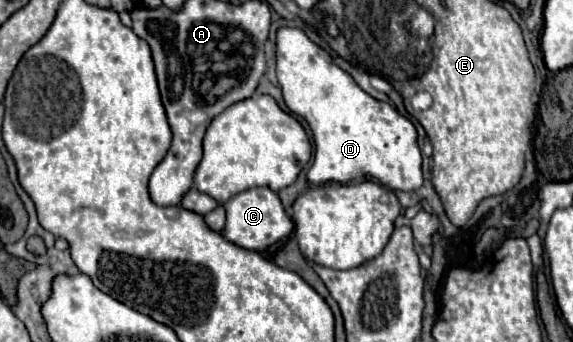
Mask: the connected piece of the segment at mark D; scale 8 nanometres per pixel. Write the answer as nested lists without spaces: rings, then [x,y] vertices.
[[[282,27],[276,37],[276,75],[282,89],[282,97],[286,107],[304,117],[314,133],[314,163],[308,169],[308,179],[312,183],[348,183],[352,179],[360,179],[360,175],[370,175],[378,179],[382,185],[394,191],[414,191],[422,185],[422,157],[416,143],[414,125],[402,117],[390,103],[378,101],[364,93],[354,79],[340,69],[332,57],[312,43],[304,31]]]

